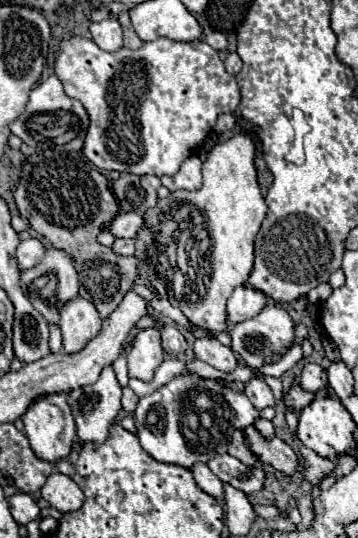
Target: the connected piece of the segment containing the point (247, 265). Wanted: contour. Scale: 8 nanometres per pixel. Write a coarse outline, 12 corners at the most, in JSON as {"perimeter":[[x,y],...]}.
{"perimeter":[[255,142],[203,162],[203,188],[145,212],[141,274],[193,324],[227,330],[267,214]]}

